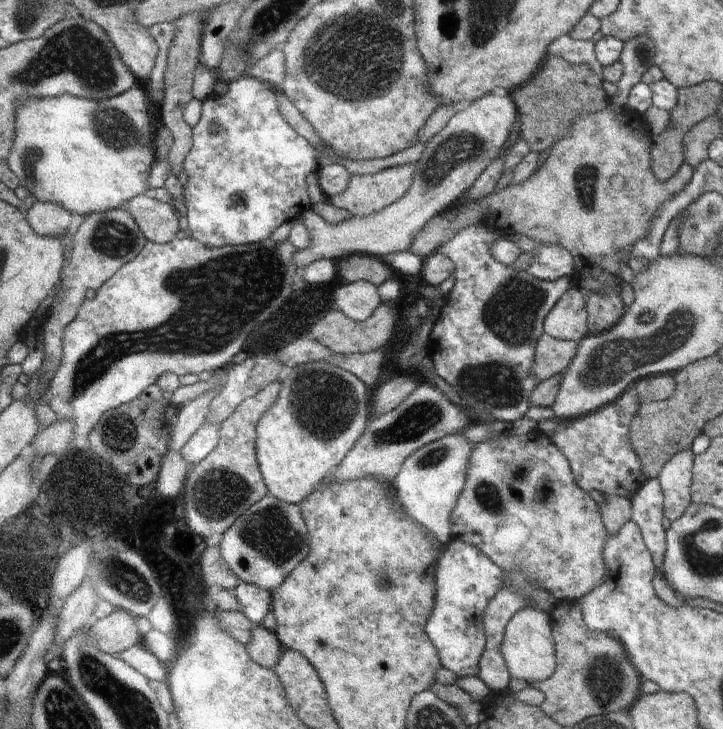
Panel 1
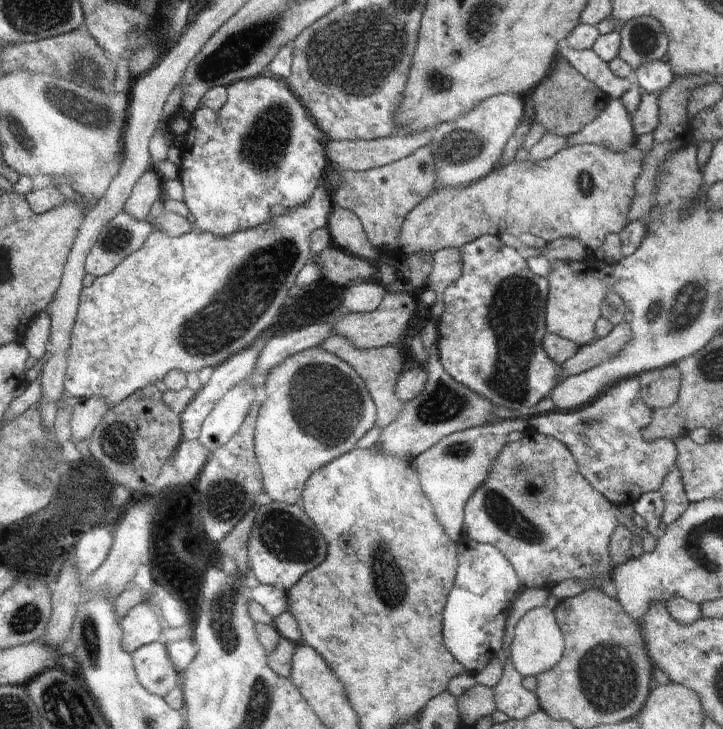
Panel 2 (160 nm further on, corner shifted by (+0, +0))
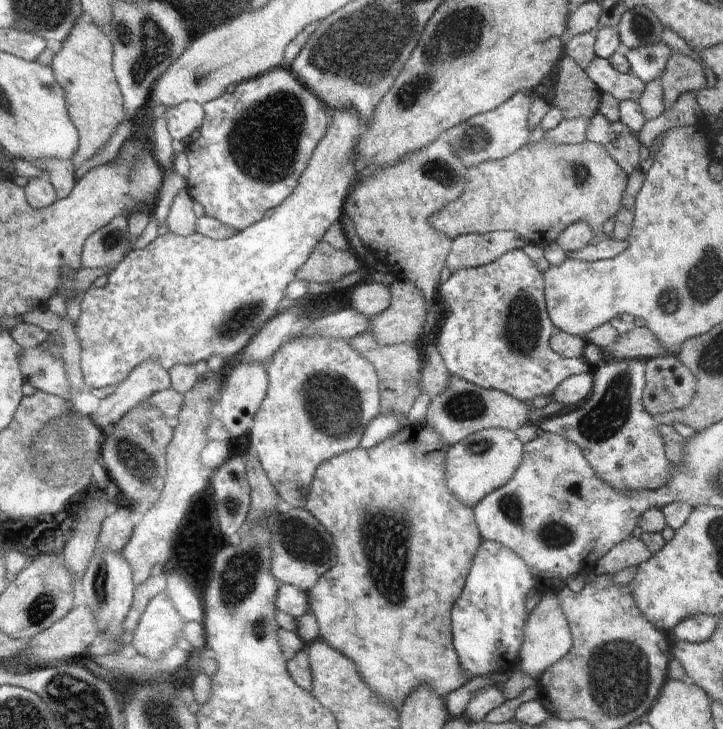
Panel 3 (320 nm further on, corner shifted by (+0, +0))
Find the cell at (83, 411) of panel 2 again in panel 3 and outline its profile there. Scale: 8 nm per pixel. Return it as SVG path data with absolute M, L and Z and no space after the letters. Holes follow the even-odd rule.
M154 359L139 364L119 385L113 394L102 399L98 410L92 414L92 420L104 433L111 426L116 427L120 419L136 405L161 390L172 388L169 372Z

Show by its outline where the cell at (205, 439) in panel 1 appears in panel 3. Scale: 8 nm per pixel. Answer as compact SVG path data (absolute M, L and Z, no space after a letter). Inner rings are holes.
M238 363L231 366L227 371L228 384L220 400L220 420L232 434L232 438L240 438L244 434L249 434L253 427L254 417L257 410L260 410L263 398L266 396L269 385L269 376L262 363Z

